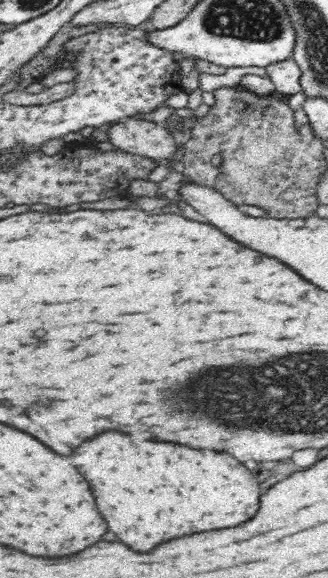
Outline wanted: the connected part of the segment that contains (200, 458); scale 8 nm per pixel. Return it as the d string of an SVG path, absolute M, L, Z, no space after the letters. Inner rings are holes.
M104 431L76 447L70 457L72 465L80 469L88 489L94 497L98 513L108 523L108 531L118 535L118 539L136 551L148 551L160 541L190 535L196 531L234 527L248 521L254 511L258 511L260 483L252 473L238 463L232 455L224 451L210 449L190 449L188 445L170 441L140 441L124 431Z

